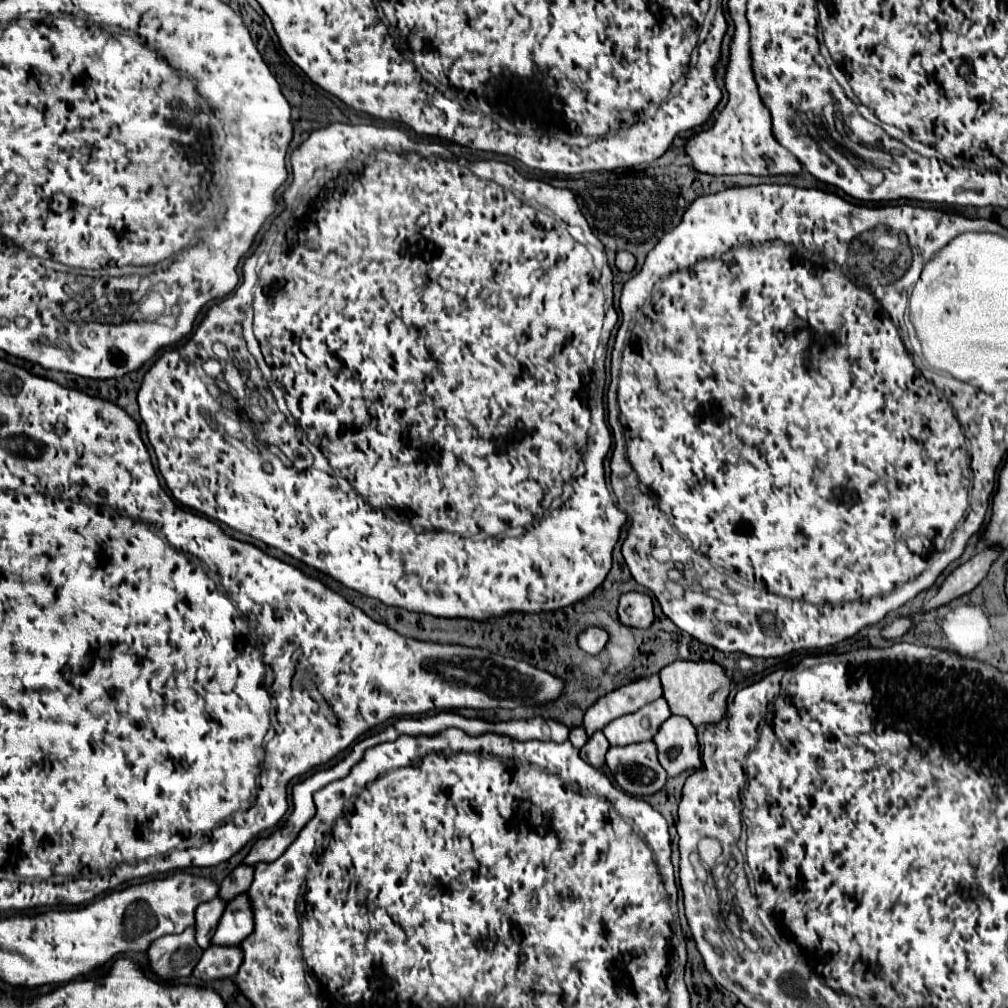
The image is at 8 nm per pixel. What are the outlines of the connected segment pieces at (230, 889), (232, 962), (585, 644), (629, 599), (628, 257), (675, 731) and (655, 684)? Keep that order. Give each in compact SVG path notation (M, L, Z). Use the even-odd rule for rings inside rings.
M239 864L223 882L221 882L221 890L219 890L219 896L225 898L225 900L233 900L233 896L241 894L241 892L247 892L251 882L253 882L253 874L255 874L255 868L249 866L249 864Z
M209 946L197 968L193 970L193 976L207 982L217 978L233 978L241 966L241 948L239 946Z
M591 626L579 634L579 646L589 652L589 654L597 654L600 652L608 641L608 633L603 628Z
M627 592L619 600L619 618L631 628L649 628L653 624L653 600L643 592Z
M617 252L617 260L615 260L615 264L617 264L617 268L621 270L621 272L631 272L633 268L635 268L635 256L631 254L631 252Z
M671 716L665 720L653 742L657 744L659 760L667 770L667 776L701 768L697 732L685 716Z
M657 674L637 678L605 696L601 696L587 712L583 720L583 728L587 730L587 736L591 736L597 730L603 730L611 720L631 714L639 710L641 706L657 700L663 694L661 680Z

